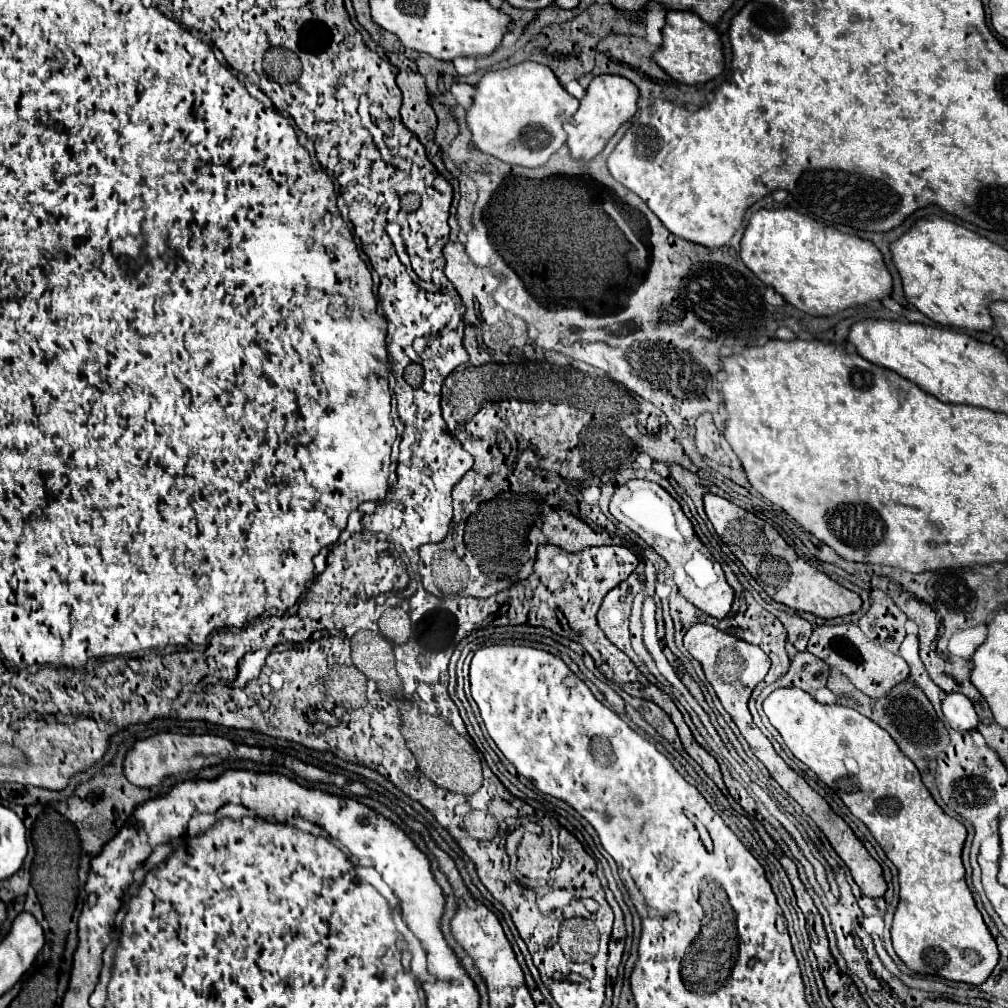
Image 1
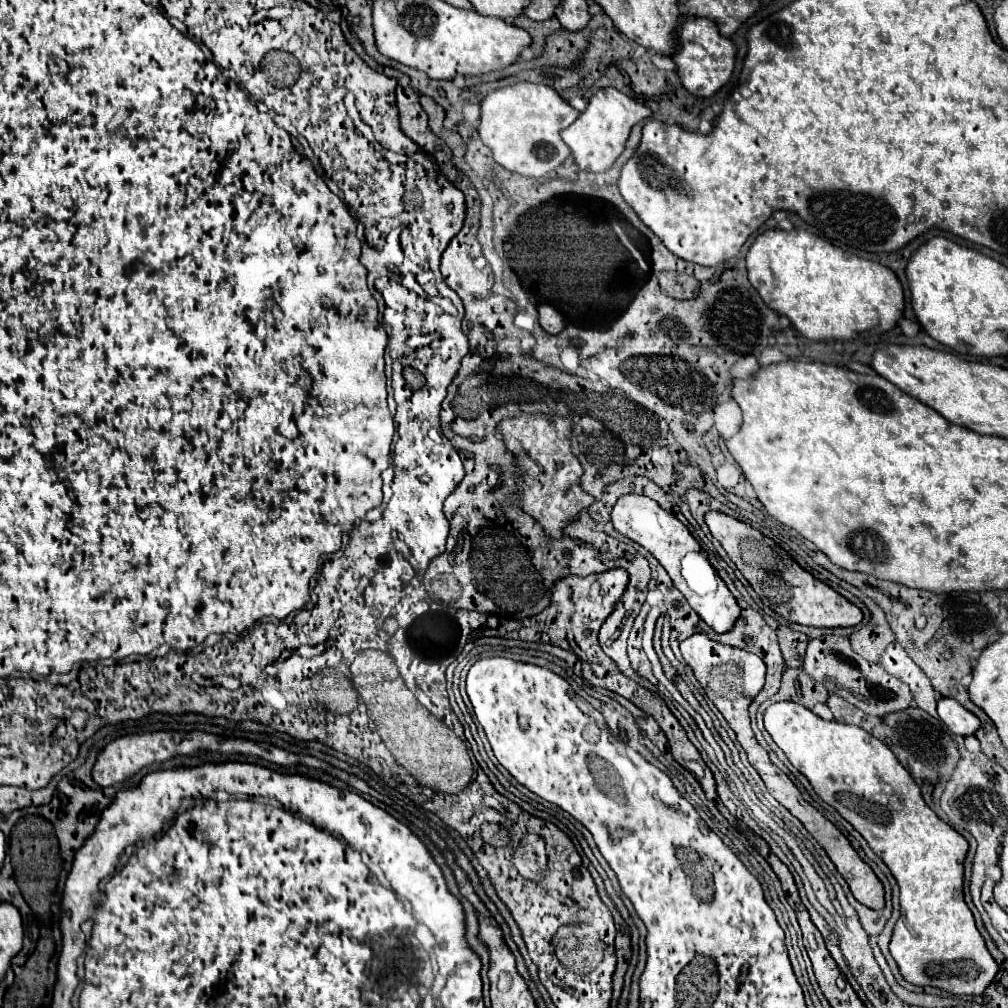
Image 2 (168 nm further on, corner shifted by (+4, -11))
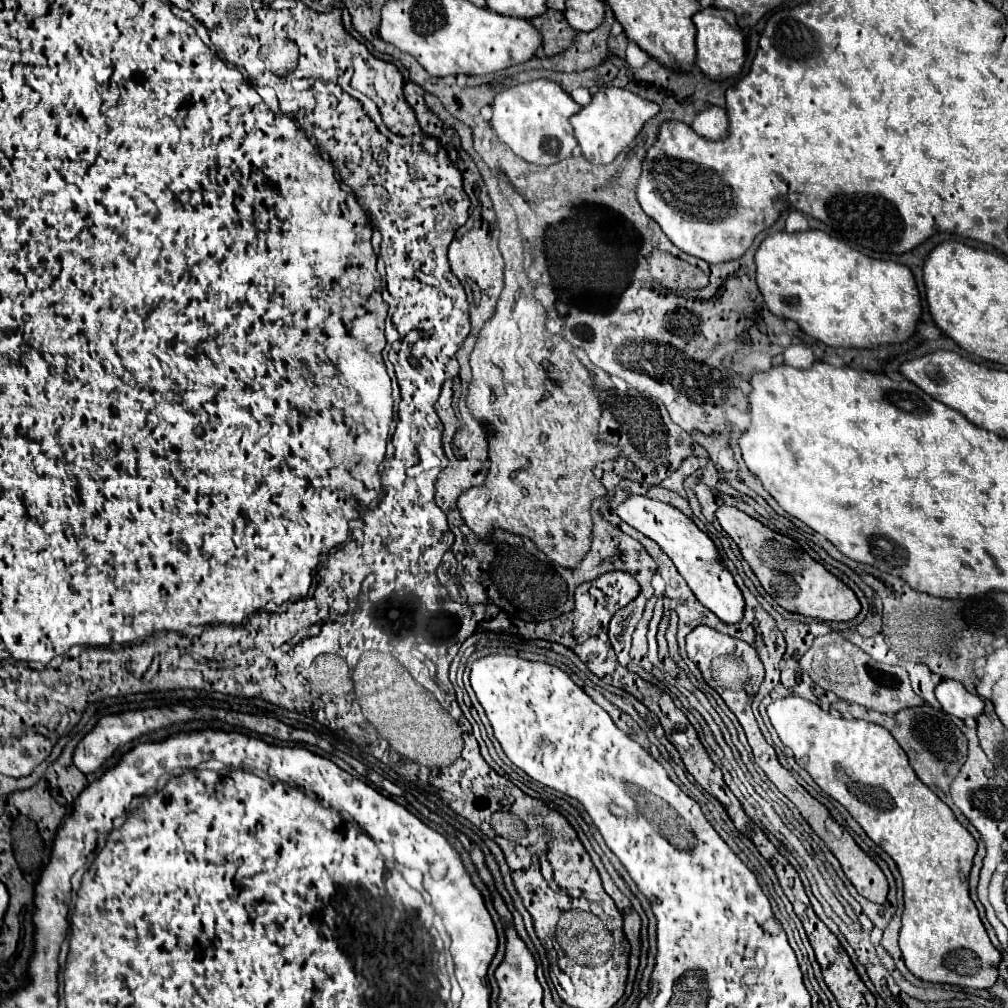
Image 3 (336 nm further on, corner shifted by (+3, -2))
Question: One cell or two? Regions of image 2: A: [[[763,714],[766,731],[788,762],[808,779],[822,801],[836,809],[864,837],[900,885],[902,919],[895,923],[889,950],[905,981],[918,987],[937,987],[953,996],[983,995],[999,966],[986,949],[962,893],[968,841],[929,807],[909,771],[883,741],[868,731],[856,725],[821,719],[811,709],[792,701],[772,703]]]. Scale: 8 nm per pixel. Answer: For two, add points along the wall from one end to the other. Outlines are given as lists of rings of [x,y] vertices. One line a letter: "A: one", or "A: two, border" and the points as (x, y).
A: one

